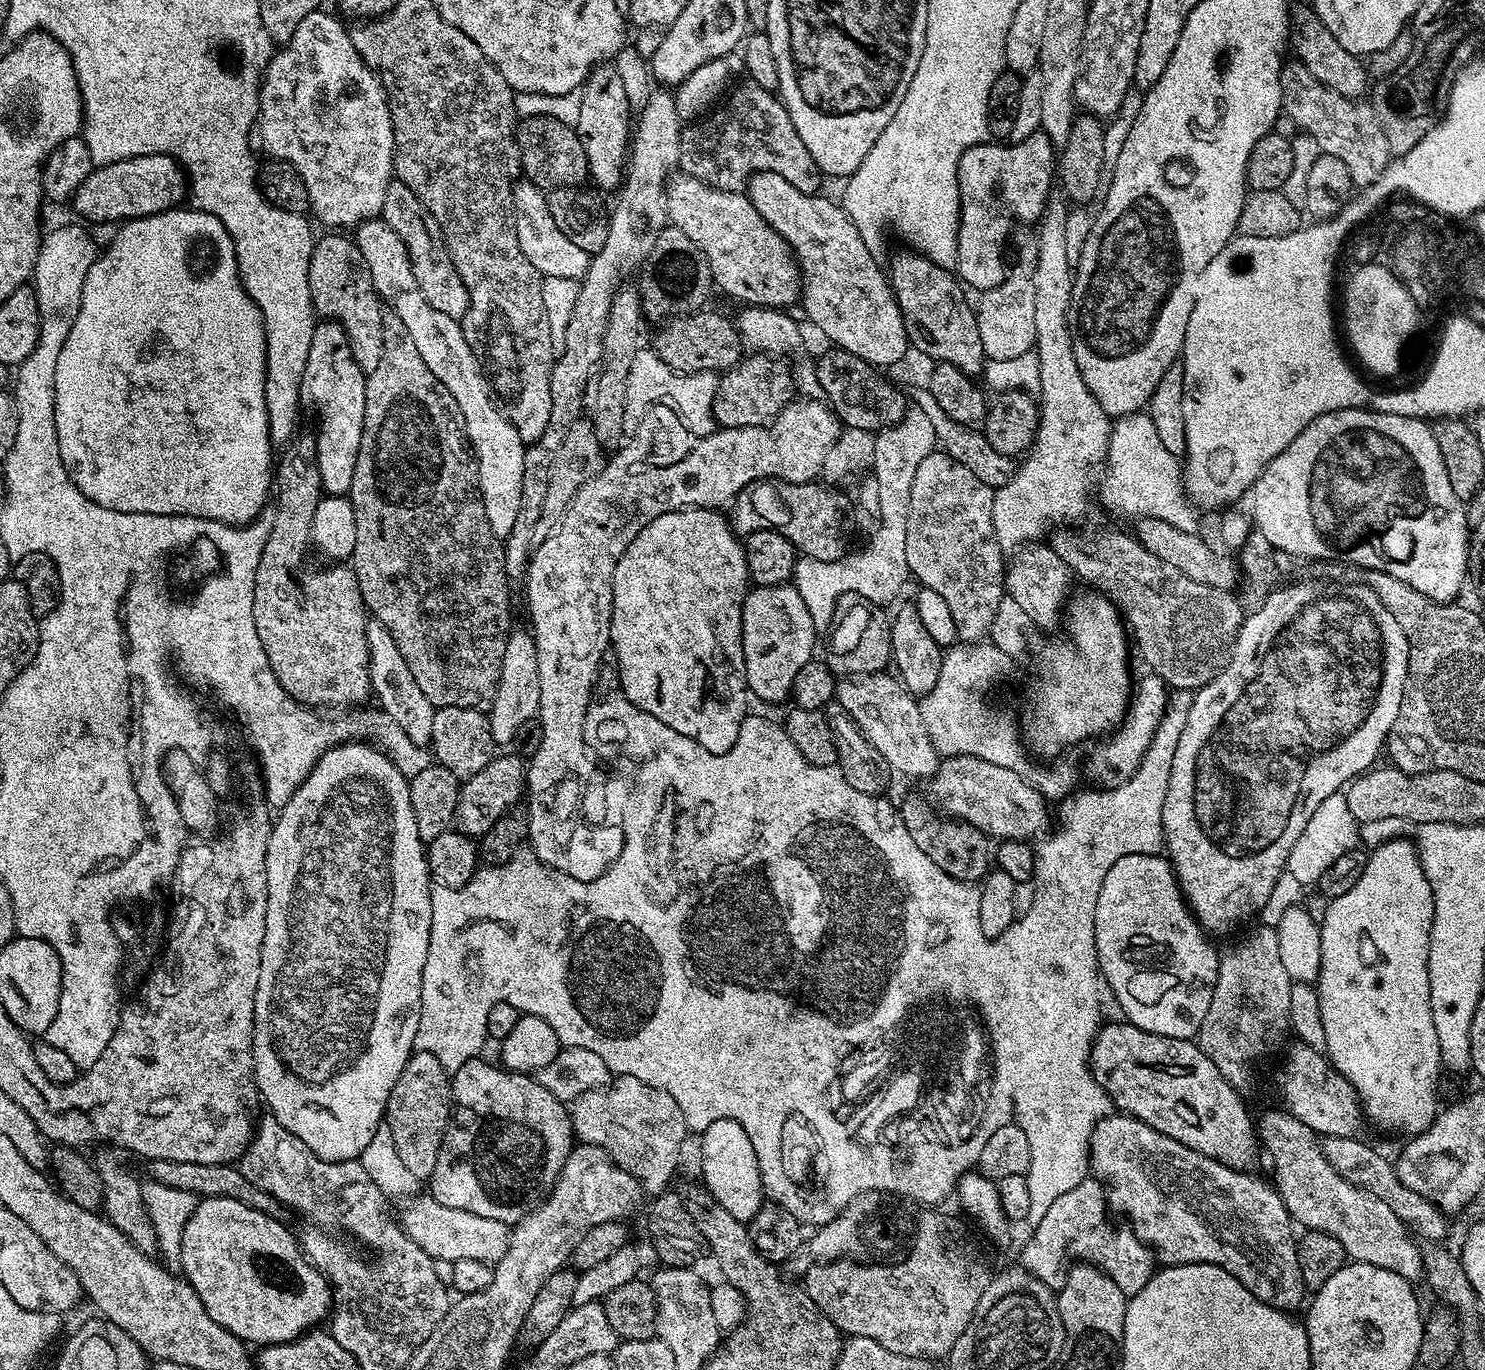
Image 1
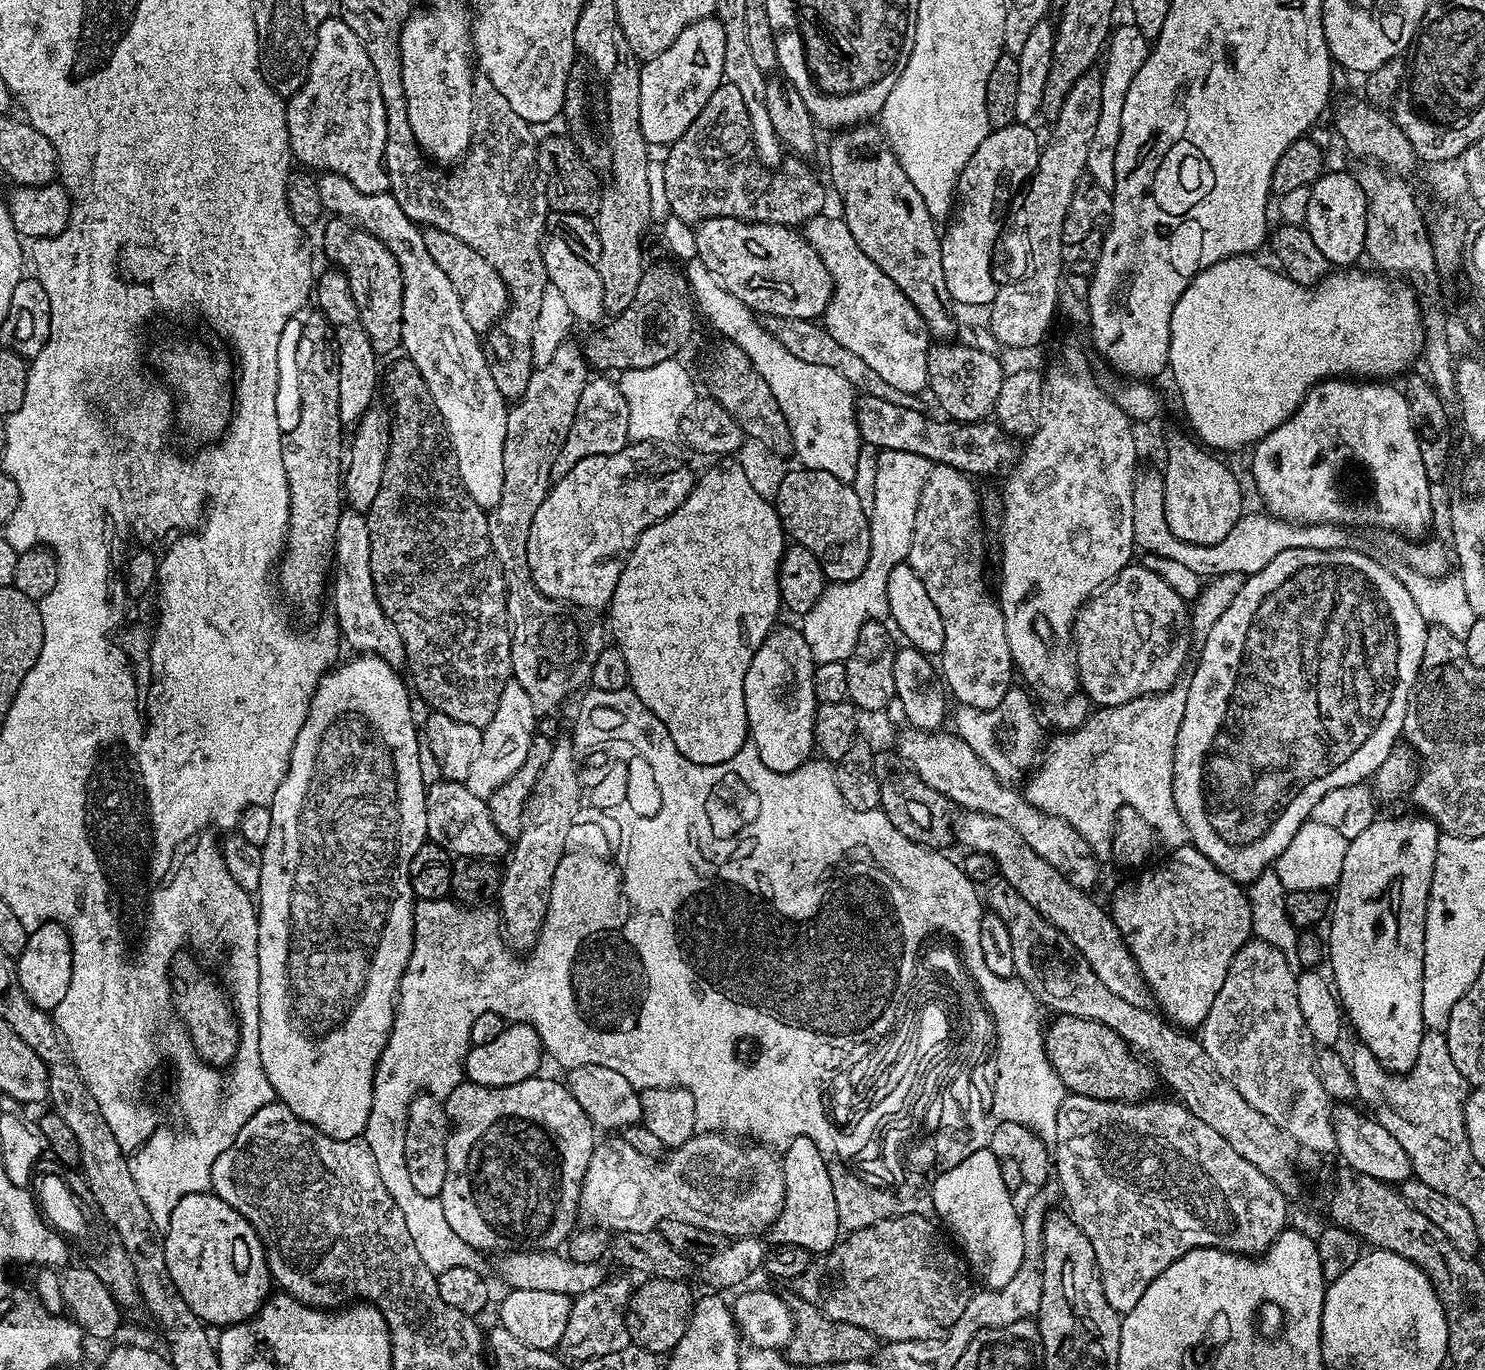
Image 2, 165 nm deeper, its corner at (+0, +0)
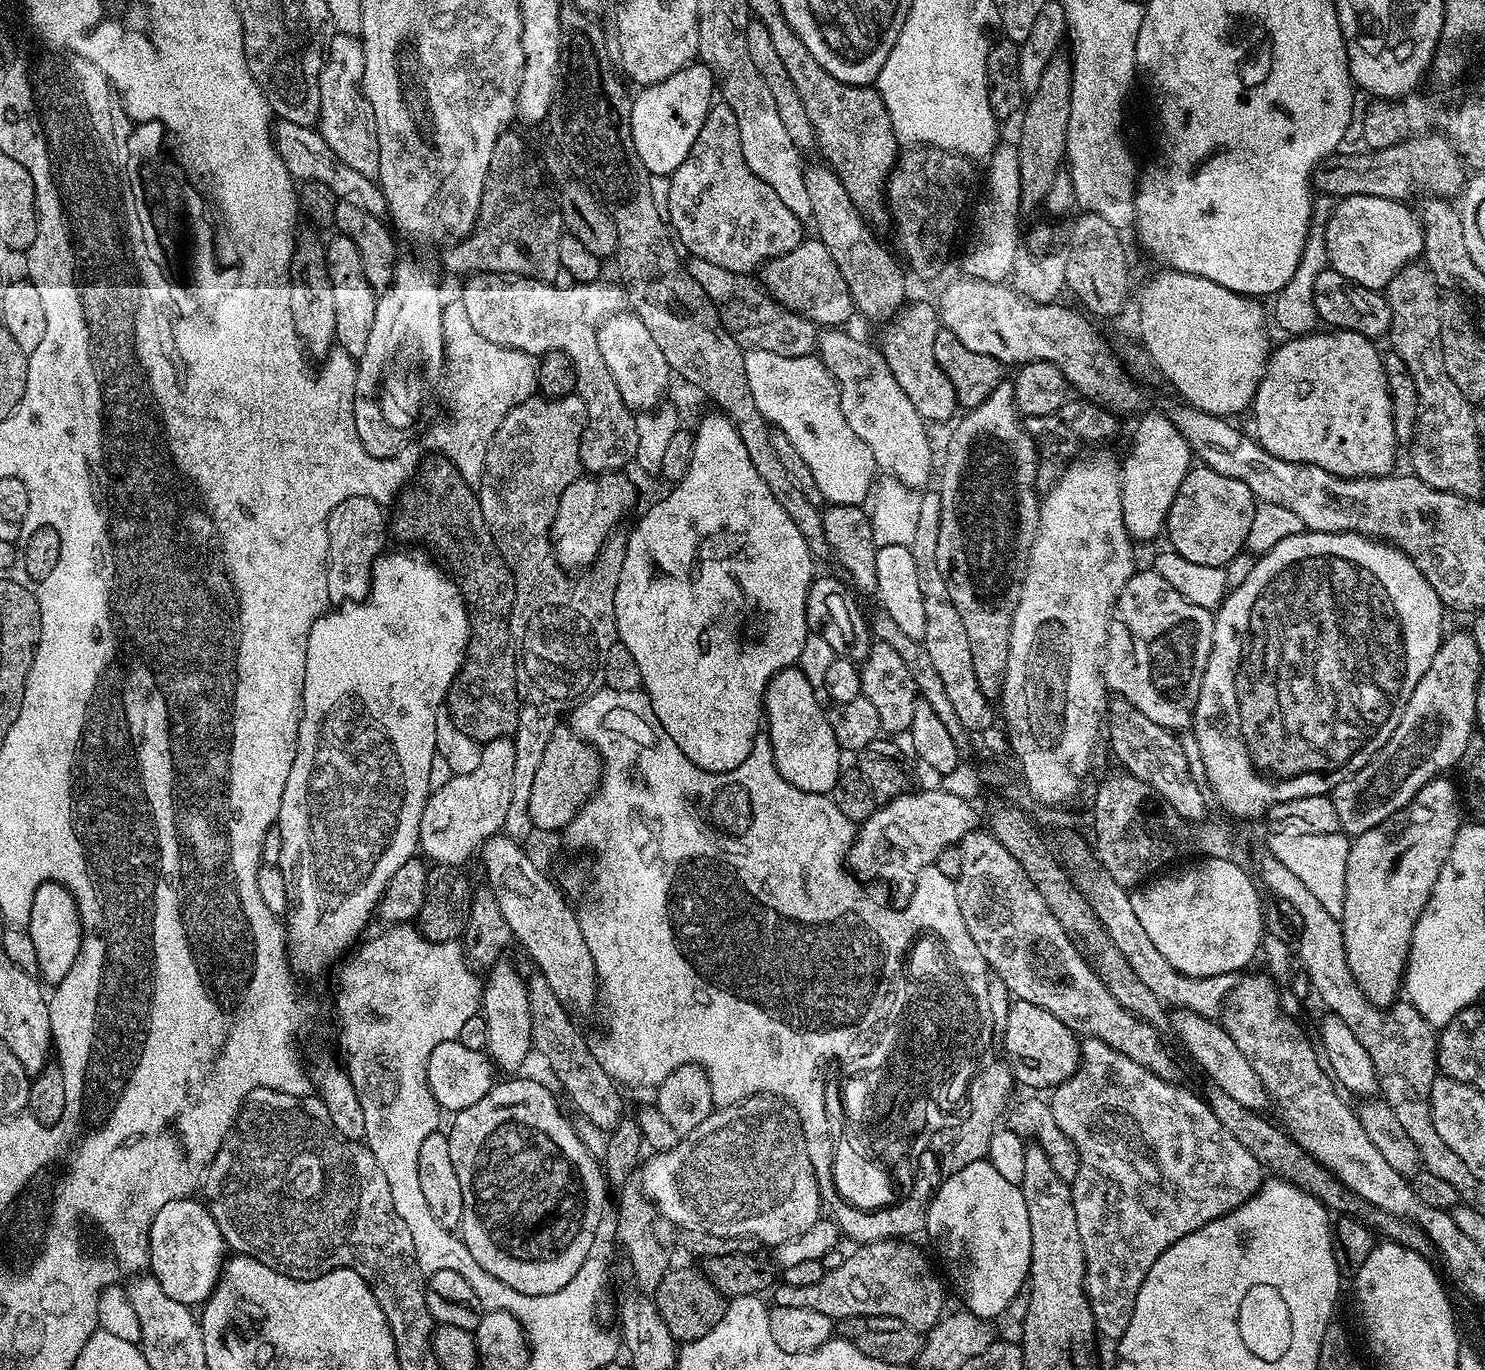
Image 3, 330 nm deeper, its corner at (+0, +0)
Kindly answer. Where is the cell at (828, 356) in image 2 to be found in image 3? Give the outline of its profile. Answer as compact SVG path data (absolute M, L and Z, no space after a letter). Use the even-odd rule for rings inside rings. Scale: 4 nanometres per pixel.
M691 257L686 264L690 278L706 290L706 298L714 302L725 330L738 342L741 348L751 350L757 348L769 356L811 356L818 348L818 328L811 320L791 312L786 306L779 304L759 279L742 272L722 270L722 266L714 266L714 262L706 262L706 258Z

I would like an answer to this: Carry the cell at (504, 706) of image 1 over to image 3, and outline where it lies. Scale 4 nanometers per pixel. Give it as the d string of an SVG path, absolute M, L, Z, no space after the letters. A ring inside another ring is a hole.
M491 740L482 747L482 762L478 770L450 778L442 790L429 795L422 810L419 851L425 861L432 864L464 866L477 855L485 840L503 829L506 810L510 810L514 775L514 746L512 740Z

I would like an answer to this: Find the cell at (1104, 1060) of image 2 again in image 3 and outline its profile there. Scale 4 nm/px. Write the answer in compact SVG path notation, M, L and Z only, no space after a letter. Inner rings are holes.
M1013 999L1012 1005L1008 1008L1008 1013L1004 1016L1004 1052L1002 1048L1002 1056L1008 1065L1008 1071L1012 1074L1012 1079L1017 1085L1025 1084L1028 1090L1040 1090L1036 1088L1045 1088L1051 1090L1062 1082L1066 1082L1066 1078L1070 1078L1078 1070L1080 1065L1080 1045L1081 1041L1078 1039L1077 1033L1072 1031L1070 1026L1066 1026L1066 1022L1062 1022L1058 1018L1054 1018L1054 1014L1050 1014L1050 1010L1042 1010L1042 1006L1034 1006L1034 1002L1026 1002L1025 1000Z

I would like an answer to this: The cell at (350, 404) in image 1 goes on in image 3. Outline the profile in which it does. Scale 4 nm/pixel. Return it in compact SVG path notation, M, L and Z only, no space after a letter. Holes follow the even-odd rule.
M339 234L327 241L324 257L328 263L330 286L334 286L334 322L336 323L335 343L348 351L353 358L359 358L366 350L370 338L370 326L374 326L374 310L378 299L377 289L366 282L366 270L362 270L362 254L350 238Z

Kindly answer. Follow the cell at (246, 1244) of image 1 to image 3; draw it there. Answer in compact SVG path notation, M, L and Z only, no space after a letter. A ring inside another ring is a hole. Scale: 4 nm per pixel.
M196 1198L166 1202L158 1214L154 1214L154 1222L148 1231L148 1268L150 1275L162 1286L162 1291L174 1298L174 1302L182 1302L189 1306L203 1305L220 1280L220 1269L224 1267L226 1245L218 1230L218 1222L208 1212L208 1205Z

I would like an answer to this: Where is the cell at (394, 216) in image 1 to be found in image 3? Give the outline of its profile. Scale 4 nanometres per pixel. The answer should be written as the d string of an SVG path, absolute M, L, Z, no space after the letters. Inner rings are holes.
M482 272L472 274L467 277L468 280L464 284L464 291L459 293L459 298L466 304L466 315L469 316L474 330L478 330L478 334L482 334L482 338L488 338L492 342L496 342L498 346L513 348L514 350L530 353L534 357L541 357L545 352L561 352L570 358L572 369L576 375L576 386L574 389L575 395L582 398L582 402L586 406L586 414L588 421L584 427L584 433L580 439L580 466L585 473L599 474L612 470L624 470L627 464L631 465L636 458L638 450L638 430L636 429L636 416L628 409L626 402L622 402L622 394L618 394L618 386L614 386L614 378L610 375L610 370L606 370L606 362L602 362L602 354L598 351L598 338L596 337L596 325L604 320L605 316L612 316L614 313L621 311L626 304L626 293L619 283L604 284L605 282L597 282L595 284L577 284L575 283L570 289L556 289L552 282L543 280L533 280L531 278L509 278L504 274L494 272Z

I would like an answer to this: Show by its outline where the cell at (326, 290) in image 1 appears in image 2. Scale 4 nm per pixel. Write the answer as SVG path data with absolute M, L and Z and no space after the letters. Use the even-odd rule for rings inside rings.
M332 218L324 228L324 252L333 260L335 267L344 273L344 277L350 282L350 294L354 294L354 302L358 302L358 316L362 322L362 330L366 330L366 338L370 338L370 346L374 346L377 357L384 358L387 352L401 347L402 338L402 270L390 254L390 250L378 238L358 225L348 220Z

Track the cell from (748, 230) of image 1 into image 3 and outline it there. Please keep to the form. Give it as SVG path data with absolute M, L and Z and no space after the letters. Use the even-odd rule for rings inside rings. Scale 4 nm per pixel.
M805 238L797 248L790 250L790 254L769 260L762 269L762 283L779 304L817 326L844 326L854 316L852 295L846 286L846 278L842 278L838 266L834 266L834 258L830 258L830 250L826 250L818 238Z

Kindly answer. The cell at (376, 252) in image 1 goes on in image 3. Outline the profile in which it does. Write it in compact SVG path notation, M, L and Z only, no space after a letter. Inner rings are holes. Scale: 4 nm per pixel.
M277 119L274 124L274 139L276 149L284 159L286 170L292 175L293 181L303 182L313 180L330 186L337 201L354 202L354 206L362 206L362 210L370 210L370 214L383 217L388 210L388 203L382 194L379 183L366 174L358 174L330 150L330 146L322 138L322 134L315 127L298 126L294 122Z

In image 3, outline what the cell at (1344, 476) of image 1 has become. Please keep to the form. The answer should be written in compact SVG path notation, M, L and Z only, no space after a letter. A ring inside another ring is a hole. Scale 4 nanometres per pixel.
M1317 330L1309 332L1306 336L1294 336L1283 341L1285 344L1281 348L1273 347L1268 357L1268 364L1264 368L1264 376L1260 380L1260 385L1256 391L1256 396L1252 399L1250 413L1256 419L1256 429L1254 435L1256 441L1262 445L1267 452L1274 454L1274 458L1282 458L1286 462L1298 462L1299 464L1313 464L1322 466L1335 476L1344 476L1346 479L1355 476L1386 476L1393 471L1396 464L1396 431L1392 421L1392 399L1386 386L1386 374L1384 373L1384 362L1381 349L1376 349L1369 337L1357 332L1342 332L1339 330Z

